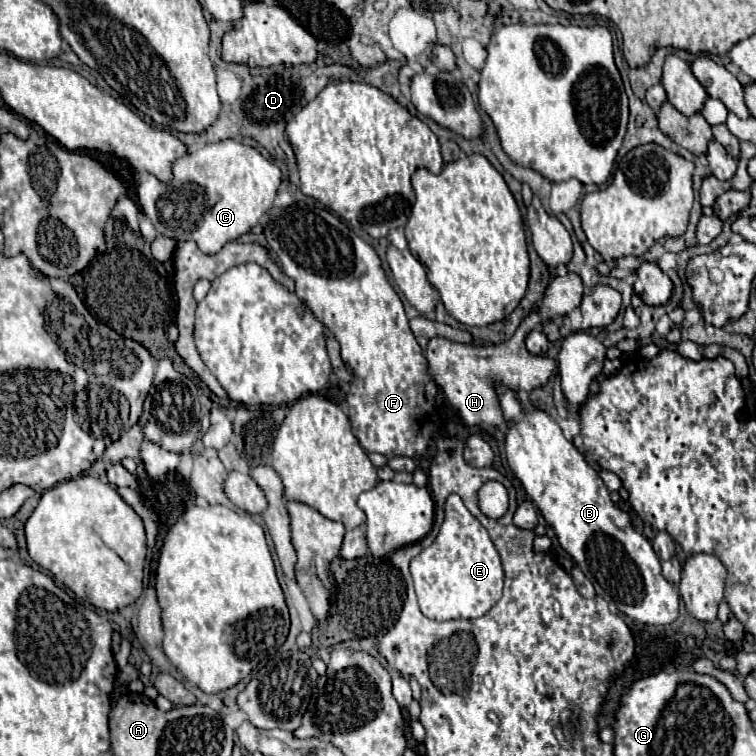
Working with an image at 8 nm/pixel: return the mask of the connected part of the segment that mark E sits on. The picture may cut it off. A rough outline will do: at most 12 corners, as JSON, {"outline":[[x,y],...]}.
{"outline":[[447,497],[411,561],[421,613],[475,619],[501,597],[487,529]]}

